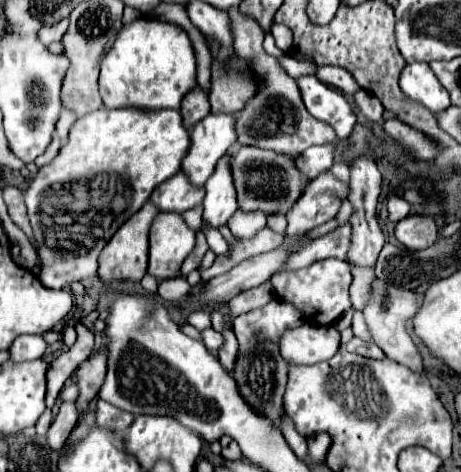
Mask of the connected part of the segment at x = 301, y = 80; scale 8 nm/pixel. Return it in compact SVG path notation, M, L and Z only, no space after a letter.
M304 75L298 77L296 83L300 87L302 101L310 115L332 125L340 141L348 139L356 125L356 115L352 113L352 107L348 105L346 97L340 91L320 83L316 77Z

